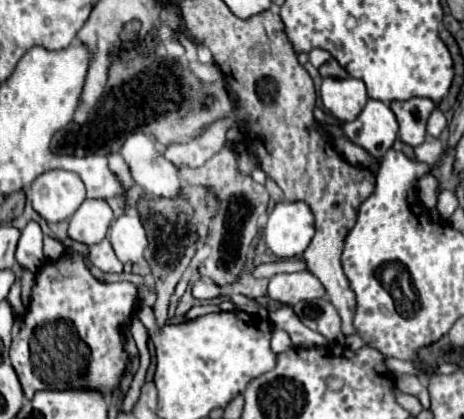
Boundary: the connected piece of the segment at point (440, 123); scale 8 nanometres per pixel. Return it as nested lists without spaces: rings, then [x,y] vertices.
[[[436,108],[432,114],[430,114],[430,118],[428,118],[428,134],[432,134],[432,136],[440,136],[442,134],[442,130],[446,128],[446,118],[444,118],[444,114]]]

